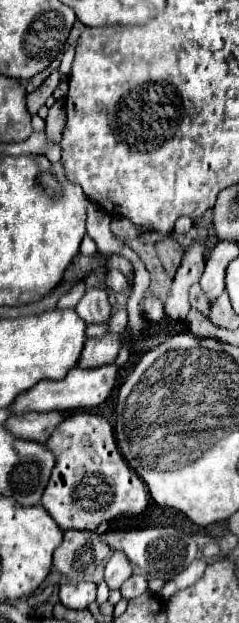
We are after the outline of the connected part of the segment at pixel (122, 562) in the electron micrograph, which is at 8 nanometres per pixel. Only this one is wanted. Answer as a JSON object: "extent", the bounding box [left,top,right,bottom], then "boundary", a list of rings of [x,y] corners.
{"extent":[104,550,132,588],"boundary":[[[114,550],[112,558],[106,562],[104,574],[106,574],[106,584],[108,584],[110,588],[120,588],[122,582],[132,576],[132,564],[130,564],[130,560],[126,558],[124,552]]]}

